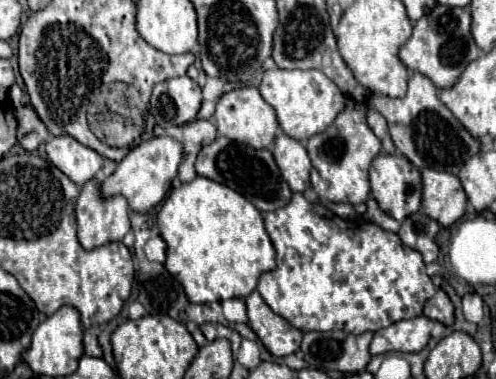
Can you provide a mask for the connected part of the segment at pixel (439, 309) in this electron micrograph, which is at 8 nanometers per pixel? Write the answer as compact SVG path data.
M442 289L432 299L426 301L424 315L432 321L440 321L442 325L452 325L454 323L454 307L452 307L448 295Z

